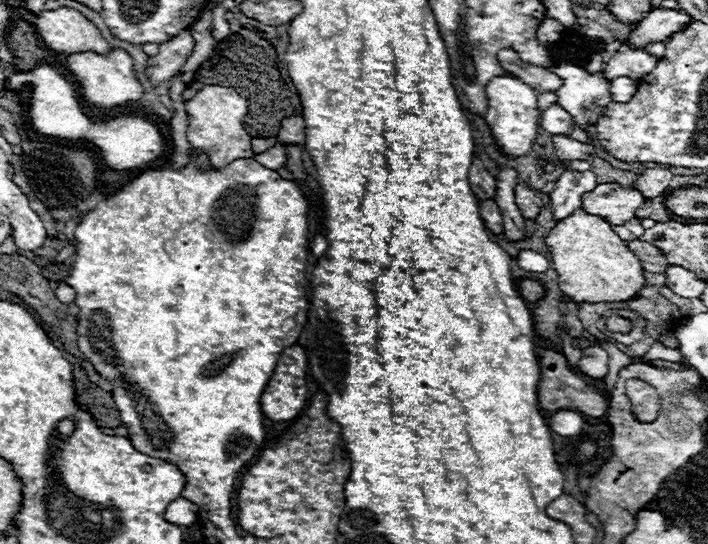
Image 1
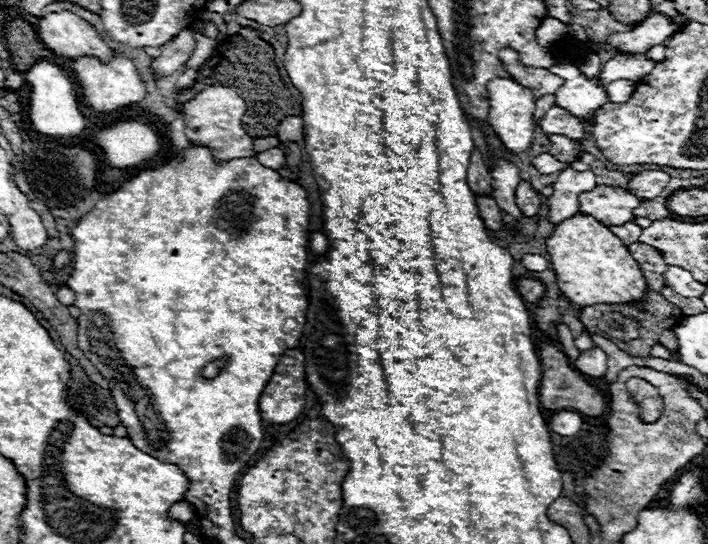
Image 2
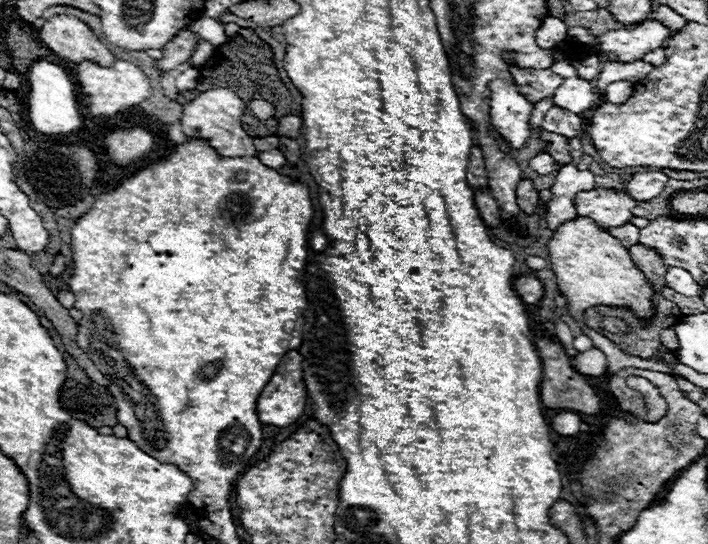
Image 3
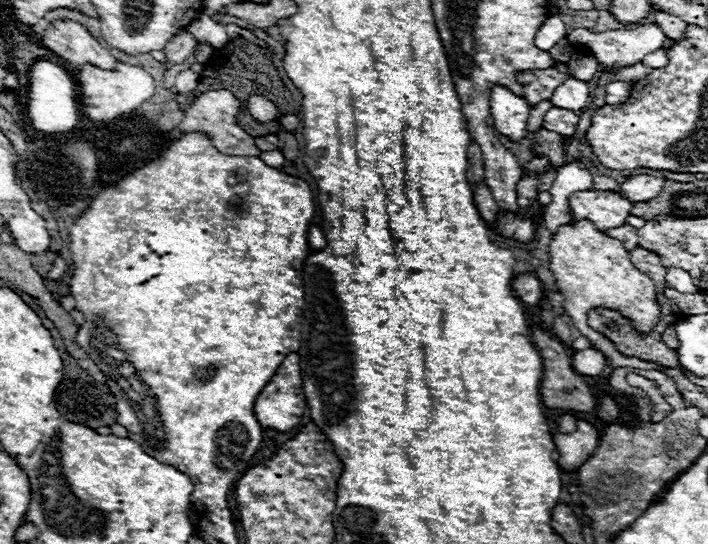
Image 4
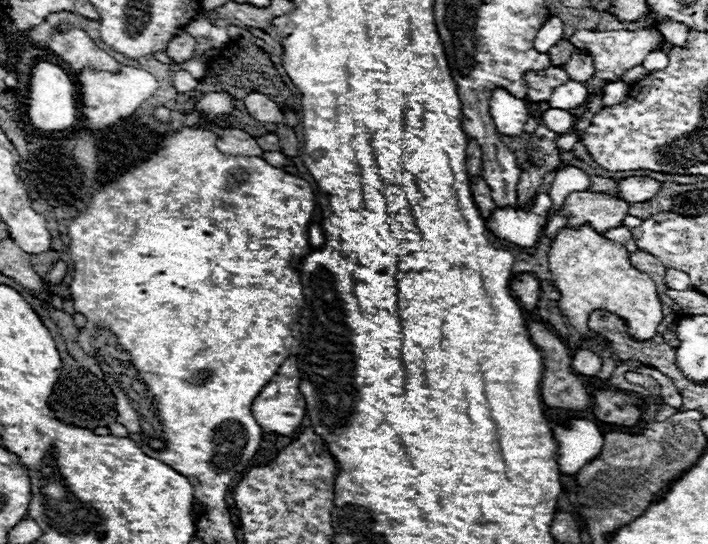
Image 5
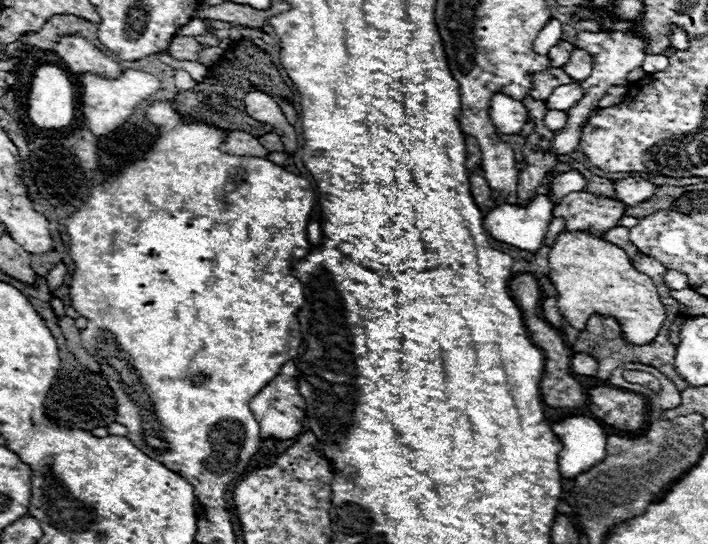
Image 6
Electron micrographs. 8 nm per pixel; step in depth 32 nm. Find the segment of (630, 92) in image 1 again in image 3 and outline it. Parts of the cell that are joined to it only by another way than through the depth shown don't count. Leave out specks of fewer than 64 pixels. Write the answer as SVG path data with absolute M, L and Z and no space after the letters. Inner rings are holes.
M618 80L618 82L612 82L608 84L606 88L606 96L608 96L608 102L612 104L622 104L626 102L634 92L634 82L628 82L628 80Z

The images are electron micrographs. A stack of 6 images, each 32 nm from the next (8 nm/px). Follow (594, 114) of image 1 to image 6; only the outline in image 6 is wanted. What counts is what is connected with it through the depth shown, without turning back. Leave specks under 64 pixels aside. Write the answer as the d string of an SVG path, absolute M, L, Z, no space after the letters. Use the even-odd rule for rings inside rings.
M572 82L572 84L564 84L564 86L554 88L554 92L546 100L546 104L552 104L556 110L568 110L568 108L576 106L582 98L584 98L582 86L576 84L576 82Z

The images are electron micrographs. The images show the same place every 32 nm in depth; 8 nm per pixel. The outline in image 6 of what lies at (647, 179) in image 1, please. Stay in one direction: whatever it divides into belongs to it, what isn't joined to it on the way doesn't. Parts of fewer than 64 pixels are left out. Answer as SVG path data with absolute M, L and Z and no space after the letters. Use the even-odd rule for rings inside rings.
M624 178L616 182L616 198L622 200L626 206L634 206L652 198L656 190L658 186L644 178Z

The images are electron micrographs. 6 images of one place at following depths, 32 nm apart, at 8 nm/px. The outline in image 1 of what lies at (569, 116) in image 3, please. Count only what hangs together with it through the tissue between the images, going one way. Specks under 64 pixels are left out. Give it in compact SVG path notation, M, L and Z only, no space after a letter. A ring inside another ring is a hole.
M552 104L542 112L540 126L552 134L570 134L572 138L580 142L588 142L588 134L580 132L580 128L572 128L572 118L568 118L568 112L564 112L558 104Z

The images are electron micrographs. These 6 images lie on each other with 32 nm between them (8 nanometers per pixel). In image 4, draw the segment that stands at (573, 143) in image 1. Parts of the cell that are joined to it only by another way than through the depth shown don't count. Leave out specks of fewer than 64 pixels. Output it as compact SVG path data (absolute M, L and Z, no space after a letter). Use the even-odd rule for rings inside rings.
M540 128L536 134L534 134L534 140L536 140L536 156L542 156L546 154L552 162L552 166L562 166L566 164L566 150L564 150L564 144L562 144L562 136L560 134L554 134L554 132L548 132L546 128Z

